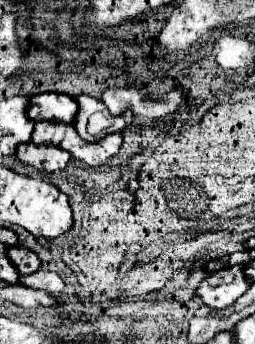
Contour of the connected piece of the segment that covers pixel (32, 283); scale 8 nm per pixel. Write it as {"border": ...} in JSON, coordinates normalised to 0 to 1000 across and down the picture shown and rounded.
{"border":[[[153,782],[153,788],[137,788],[137,794],[122,794],[122,799],[90,799],[90,805],[75,811],[75,823],[82,823],[82,828],[98,828],[98,834],[122,834],[122,840],[184,846],[184,852],[200,852],[200,858],[239,852],[239,846],[247,846],[247,834],[255,834],[247,811],[239,811],[224,794],[161,788],[161,782]]]}

